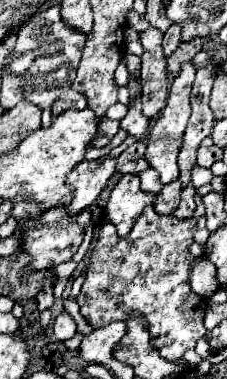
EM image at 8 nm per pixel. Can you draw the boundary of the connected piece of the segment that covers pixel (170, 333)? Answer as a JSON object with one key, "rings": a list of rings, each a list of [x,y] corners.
{"rings":[[[145,206],[143,214],[131,228],[131,232],[125,238],[119,238],[115,232],[113,224],[105,224],[99,232],[99,238],[95,240],[95,248],[91,250],[91,260],[87,270],[83,272],[85,282],[75,298],[81,314],[87,318],[87,322],[93,328],[101,328],[109,322],[115,320],[125,320],[131,312],[141,312],[145,320],[149,322],[149,334],[151,334],[151,344],[157,348],[157,352],[165,360],[181,360],[185,350],[193,348],[197,340],[207,332],[203,326],[203,316],[205,316],[205,304],[199,294],[195,294],[187,282],[187,268],[193,256],[189,254],[189,244],[193,242],[195,234],[195,222],[197,214],[193,212],[191,218],[175,218],[175,216],[159,216],[153,206]]]}

